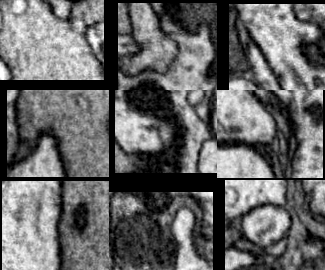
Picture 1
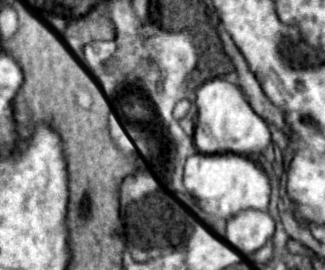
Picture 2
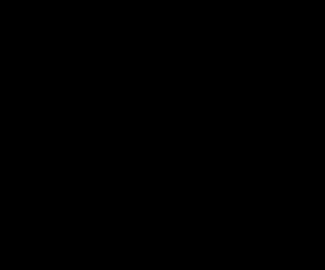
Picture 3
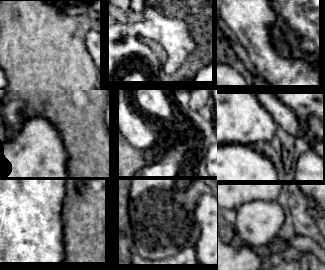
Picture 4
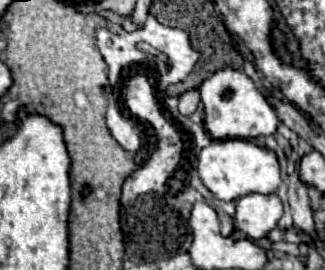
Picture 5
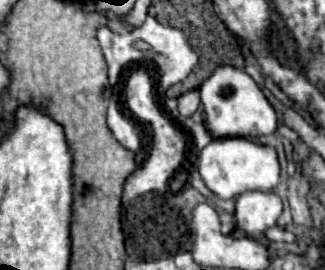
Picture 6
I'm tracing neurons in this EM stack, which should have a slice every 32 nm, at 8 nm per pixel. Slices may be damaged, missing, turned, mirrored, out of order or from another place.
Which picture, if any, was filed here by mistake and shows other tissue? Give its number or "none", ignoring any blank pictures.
none

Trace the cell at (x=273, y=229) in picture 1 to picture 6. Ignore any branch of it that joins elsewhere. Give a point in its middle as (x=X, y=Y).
(x=255, y=210)

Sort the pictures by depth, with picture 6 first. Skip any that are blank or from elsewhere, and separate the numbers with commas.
6, 5, 4, 2, 1

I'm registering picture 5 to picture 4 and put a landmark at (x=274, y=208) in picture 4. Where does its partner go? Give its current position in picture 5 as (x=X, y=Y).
(x=273, y=203)

